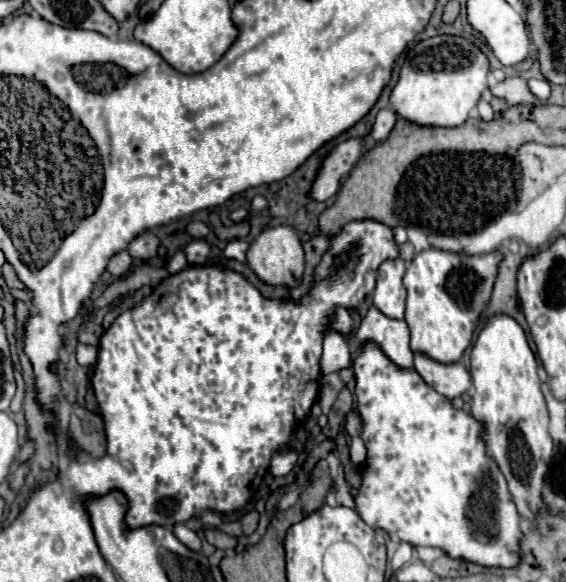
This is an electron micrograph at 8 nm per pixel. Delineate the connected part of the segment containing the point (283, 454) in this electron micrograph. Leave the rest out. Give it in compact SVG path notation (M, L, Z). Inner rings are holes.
M290 449L276 451L270 459L270 471L272 471L272 475L286 475L292 471L296 461L298 461L298 457L294 451L290 451Z

